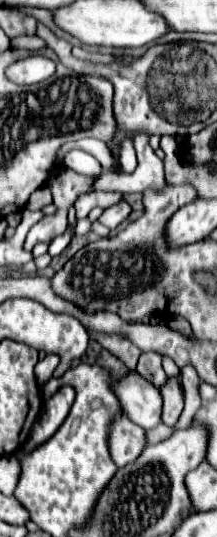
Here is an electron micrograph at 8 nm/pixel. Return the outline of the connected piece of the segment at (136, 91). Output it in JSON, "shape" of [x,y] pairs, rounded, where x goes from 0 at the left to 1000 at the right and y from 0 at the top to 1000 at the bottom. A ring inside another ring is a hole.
{"shape":[[[198,45],[171,48],[171,67],[207,74],[207,82],[263,97],[272,112],[290,123],[318,123],[336,134],[355,138],[419,138],[419,142],[456,142],[456,145],[493,145],[521,153],[530,160],[530,175],[539,182],[521,182],[521,212],[539,216],[539,250],[512,257],[512,264],[493,264],[502,272],[502,283],[521,294],[539,294],[539,279],[558,272],[567,261],[613,261],[622,250],[677,250],[677,253],[862,253],[862,235],[834,235],[834,231],[788,231],[770,227],[760,220],[724,216],[714,205],[696,201],[687,194],[687,175],[677,175],[677,138],[687,138],[687,127],[705,119],[705,112],[760,97],[760,86],[751,82],[714,82],[696,86],[650,108],[613,112],[604,119],[585,123],[539,123],[539,119],[429,119],[429,115],[382,115],[382,112],[355,112],[336,101],[327,101],[327,82],[309,74],[281,74],[263,71],[226,52],[207,52]]]}

